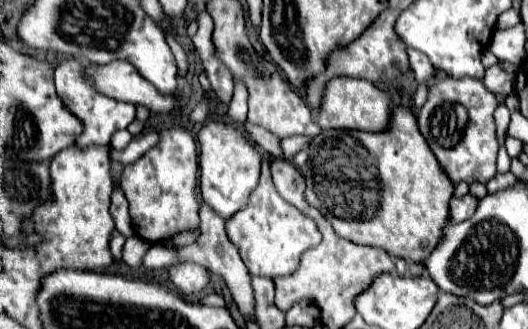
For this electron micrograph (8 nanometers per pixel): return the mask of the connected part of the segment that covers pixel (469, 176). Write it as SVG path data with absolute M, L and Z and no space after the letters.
M442 79L428 87L428 101L418 113L418 127L436 155L448 179L458 183L488 183L496 175L496 125L494 109L498 101L476 79Z

